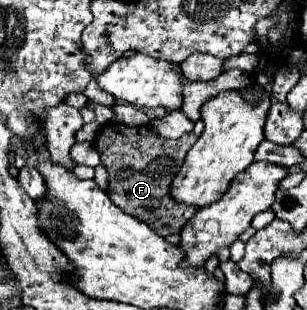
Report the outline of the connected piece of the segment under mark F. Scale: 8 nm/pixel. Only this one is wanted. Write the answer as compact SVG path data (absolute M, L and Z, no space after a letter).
M110 122L108 128L102 128L100 134L96 136L96 148L100 152L100 158L102 158L102 164L108 168L108 196L110 200L122 208L126 214L146 222L156 234L160 234L162 238L168 236L168 234L174 234L174 232L180 232L182 226L196 214L196 208L188 208L184 204L178 204L172 200L170 196L170 182L172 178L176 176L176 170L182 166L182 160L186 156L186 152L192 148L192 144L196 142L198 138L190 132L178 140L168 140L164 142L164 138L154 138L154 134L148 134L148 128L146 126L140 126L140 128L130 128L130 126L124 126L124 124L118 124L118 122Z

